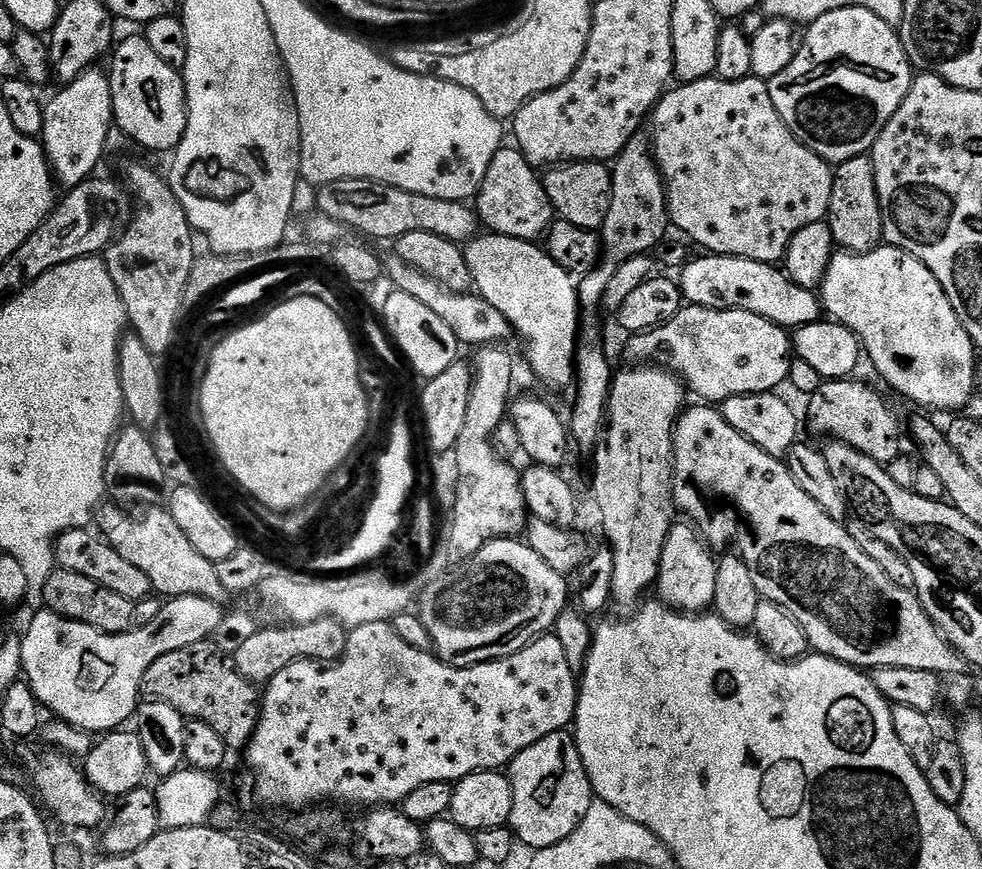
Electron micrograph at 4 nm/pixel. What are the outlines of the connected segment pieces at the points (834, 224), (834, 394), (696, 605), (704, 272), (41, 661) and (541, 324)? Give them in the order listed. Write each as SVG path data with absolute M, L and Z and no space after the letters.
M871 155L855 156L835 165L834 190L830 194L830 210L826 221L833 232L837 249L846 252L873 252L884 240L884 223L874 182L874 162Z
M845 378L843 380L825 380L821 383L820 388L813 394L813 396L807 397L806 404L808 404L808 420L806 416L806 424L813 428L818 435L824 436L823 438L831 438L833 440L841 440L843 444L849 444L854 450L858 450L862 454L866 454L870 458L874 458L878 463L887 466L892 460L896 460L902 454L902 448L900 448L900 420L896 417L896 412L871 388L868 384L863 384L862 381L856 380L857 378Z
M673 523L669 527L666 546L662 546L660 572L656 575L654 588L660 591L659 599L668 607L689 614L704 614L712 608L714 602L714 578L718 560L699 531L691 523L683 523Z
M704 254L701 257L691 259L681 269L682 276L678 278L681 295L689 305L746 310L773 321L786 330L815 324L821 319L822 305L817 293L794 283L783 269L737 256Z
M174 596L161 603L155 618L133 627L126 632L104 632L89 624L59 616L56 612L40 610L40 613L28 624L28 629L20 636L22 646L23 679L36 695L41 709L48 708L57 720L65 720L84 732L107 734L115 732L133 719L142 700L144 675L158 658L174 654L174 650L186 650L195 644L203 644L215 637L225 623L221 605L214 600L203 600L201 596Z
M480 234L468 241L464 248L466 266L470 266L475 291L506 322L513 333L524 343L524 352L528 355L528 364L532 372L548 388L568 388L574 384L574 365L576 363L576 341L580 329L581 306L576 297L578 287L573 273L567 272L539 243L531 240L519 240L509 236Z

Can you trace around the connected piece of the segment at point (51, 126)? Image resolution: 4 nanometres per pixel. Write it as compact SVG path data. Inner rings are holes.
M93 66L83 72L74 82L63 85L60 93L44 106L44 135L42 143L44 153L48 155L48 165L52 167L52 175L65 189L77 188L82 182L93 179L97 175L96 167L104 156L104 147L108 144L108 135L114 132L114 117L112 114L112 91L108 81L108 72Z

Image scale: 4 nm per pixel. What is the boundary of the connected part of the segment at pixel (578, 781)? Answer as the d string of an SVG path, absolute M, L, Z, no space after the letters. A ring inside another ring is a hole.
M568 730L546 734L534 746L526 746L507 765L506 775L514 794L511 833L531 850L549 848L562 842L562 838L570 838L594 799L592 783L582 766L573 733Z

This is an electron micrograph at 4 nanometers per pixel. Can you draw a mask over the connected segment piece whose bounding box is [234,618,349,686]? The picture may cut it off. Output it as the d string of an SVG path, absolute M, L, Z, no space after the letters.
M334 618L280 627L284 628L257 627L255 632L248 633L246 642L236 648L234 666L240 671L242 678L246 678L251 684L267 685L274 678L274 674L278 674L278 670L296 660L335 662L344 655L348 645L349 629L343 628Z

